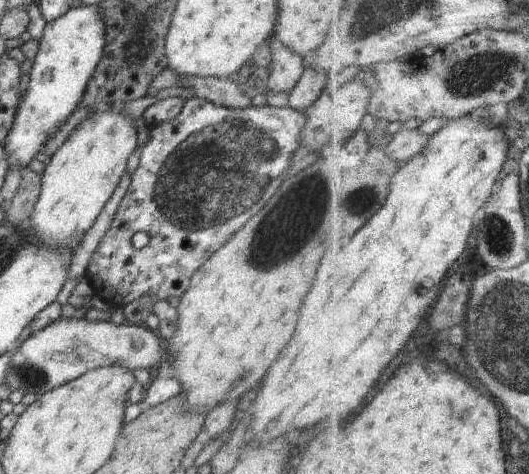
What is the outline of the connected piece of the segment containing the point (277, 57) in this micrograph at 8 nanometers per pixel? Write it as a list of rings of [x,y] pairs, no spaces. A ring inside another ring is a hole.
[[[274,35],[269,37],[268,42],[272,58],[267,66],[267,90],[289,93],[303,73],[303,58],[288,50]]]

